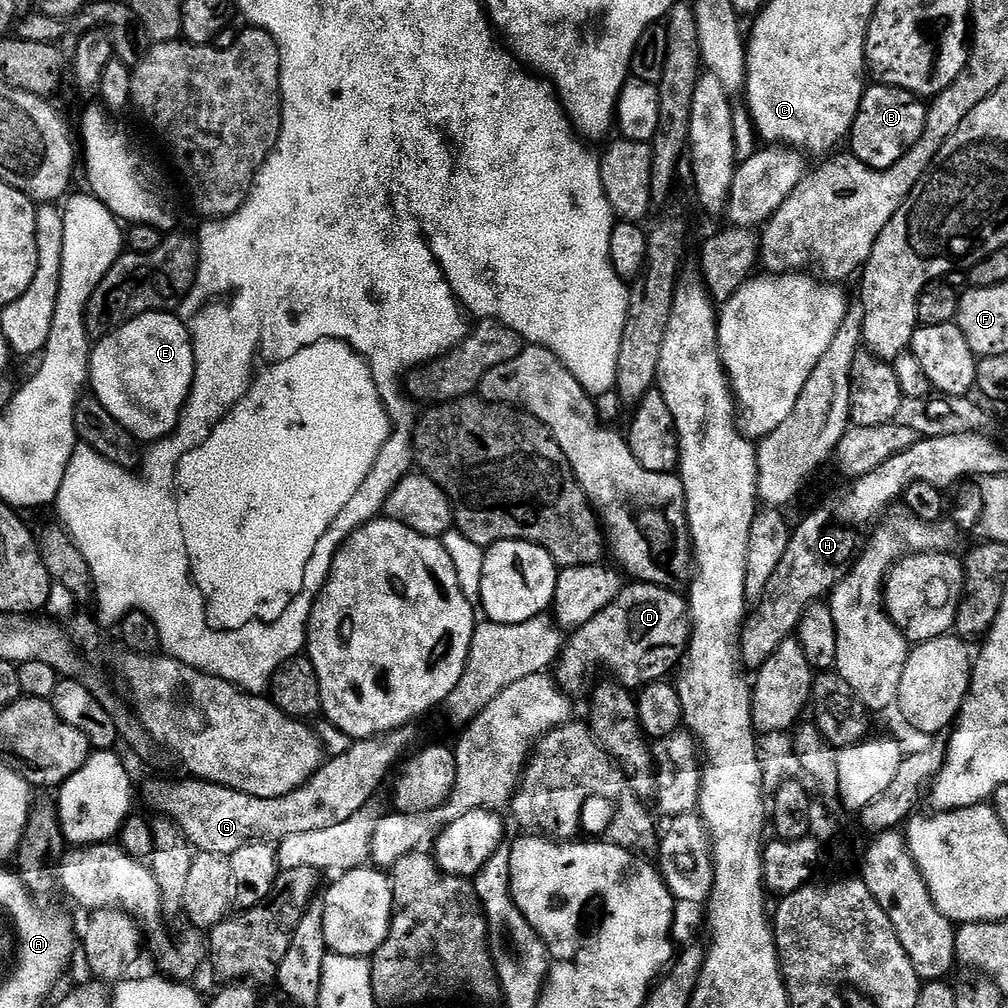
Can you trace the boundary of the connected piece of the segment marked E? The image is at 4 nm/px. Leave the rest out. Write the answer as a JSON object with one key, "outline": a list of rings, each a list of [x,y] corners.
{"outline":[[[168,310],[147,312],[135,316],[121,328],[113,328],[107,336],[95,341],[92,357],[88,359],[91,395],[122,425],[129,437],[136,439],[137,436],[147,442],[159,442],[175,432],[195,381],[196,359],[188,325],[179,315]]]}

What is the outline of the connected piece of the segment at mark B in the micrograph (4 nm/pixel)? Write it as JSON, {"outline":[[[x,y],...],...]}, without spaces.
{"outline":[[[882,83],[872,87],[865,91],[856,121],[852,124],[850,152],[866,166],[889,168],[894,166],[894,162],[898,162],[922,138],[928,108],[911,92],[901,92],[898,88],[890,88]]]}

